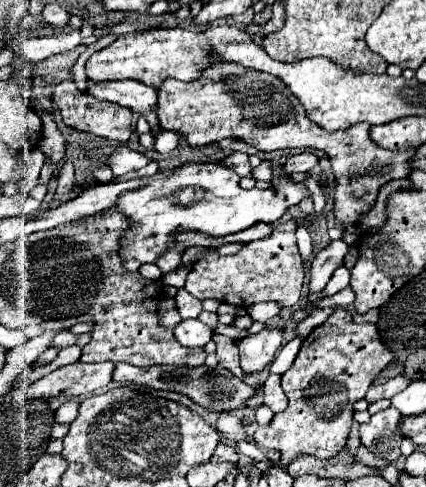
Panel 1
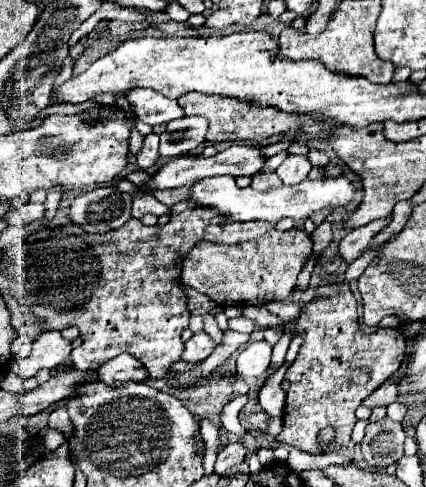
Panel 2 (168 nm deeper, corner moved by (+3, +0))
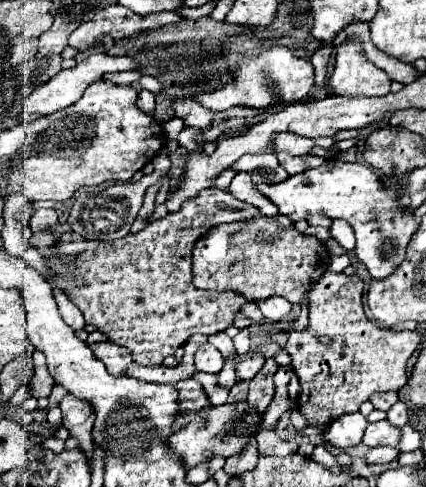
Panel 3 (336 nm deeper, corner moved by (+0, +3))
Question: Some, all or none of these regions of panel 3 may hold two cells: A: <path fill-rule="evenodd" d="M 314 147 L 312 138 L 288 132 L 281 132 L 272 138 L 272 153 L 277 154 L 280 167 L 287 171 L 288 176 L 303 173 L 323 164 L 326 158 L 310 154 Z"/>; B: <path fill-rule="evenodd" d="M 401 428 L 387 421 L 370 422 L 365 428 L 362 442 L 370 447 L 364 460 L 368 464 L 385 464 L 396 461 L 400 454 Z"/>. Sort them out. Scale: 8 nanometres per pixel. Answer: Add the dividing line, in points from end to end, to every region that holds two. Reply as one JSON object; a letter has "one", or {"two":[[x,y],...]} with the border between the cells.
{"A":{"two":[[277,154],[283,151],[295,155],[309,154]]},"B":{"two":[[371,449],[379,445],[387,445],[399,450]]}}

